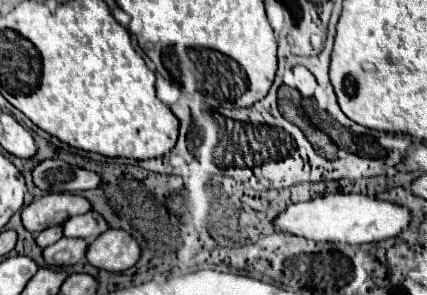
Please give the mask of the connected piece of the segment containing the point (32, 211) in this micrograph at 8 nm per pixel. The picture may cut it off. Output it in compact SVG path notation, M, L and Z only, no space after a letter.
M49 193L25 205L21 211L21 221L29 233L37 235L47 227L63 225L69 217L87 211L91 211L91 205L85 197L71 193Z

